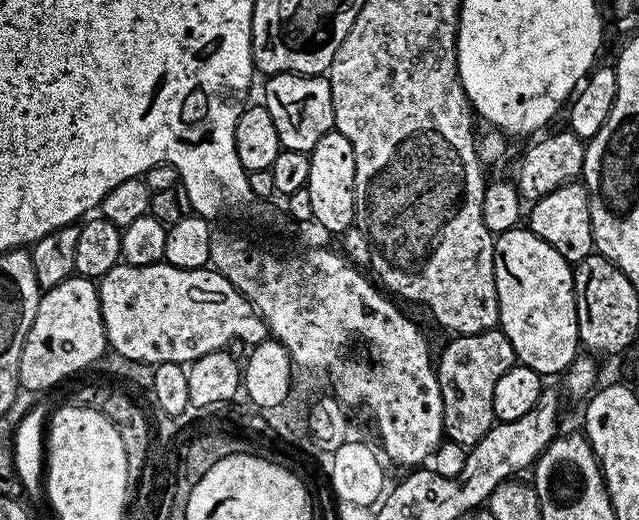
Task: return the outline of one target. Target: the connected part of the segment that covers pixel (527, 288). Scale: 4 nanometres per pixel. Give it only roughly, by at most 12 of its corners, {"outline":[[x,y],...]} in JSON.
{"outline":[[528,227],[494,239],[500,329],[545,378],[581,348],[572,267]]}

